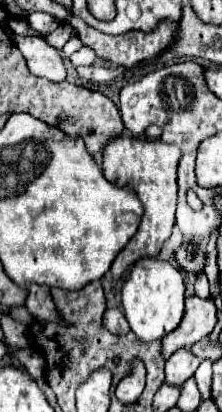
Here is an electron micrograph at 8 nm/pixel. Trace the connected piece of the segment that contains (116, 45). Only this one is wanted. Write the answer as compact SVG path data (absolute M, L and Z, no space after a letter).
M72 18L68 24L74 26L78 38L80 38L86 46L94 48L94 50L98 52L98 56L102 56L104 60L112 60L114 64L124 64L126 68L132 68L132 66L136 66L138 62L156 58L164 48L170 46L170 42L174 40L174 30L178 28L178 24L164 20L164 22L158 24L156 30L152 30L152 32L148 32L148 34L134 30L134 32L124 32L124 34L118 34L118 36L110 36L110 34L104 34L104 32L94 30L92 26L88 26L88 24L86 24L84 20L80 20L80 18Z

